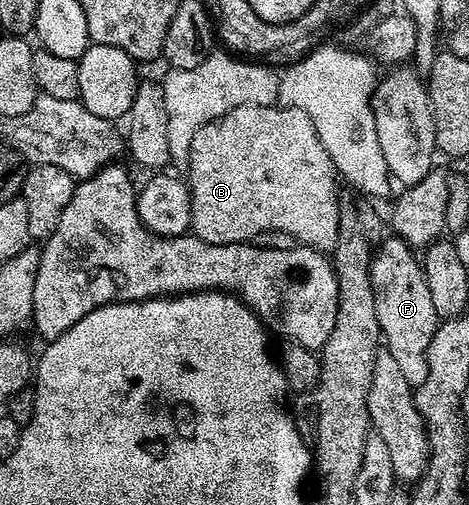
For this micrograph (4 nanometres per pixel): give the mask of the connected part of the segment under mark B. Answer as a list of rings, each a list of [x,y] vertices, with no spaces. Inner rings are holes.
[[[240,106],[231,108],[221,118],[213,122],[203,124],[199,132],[195,132],[195,140],[191,140],[189,149],[189,161],[187,163],[187,181],[191,192],[191,218],[189,225],[191,232],[199,240],[207,240],[207,244],[235,244],[236,242],[253,242],[260,234],[286,234],[289,240],[303,246],[312,246],[313,249],[322,252],[332,251],[337,238],[337,219],[341,211],[342,203],[337,202],[337,182],[339,175],[333,169],[331,156],[323,148],[319,140],[319,132],[315,132],[315,124],[307,112],[303,112],[294,106]]]

